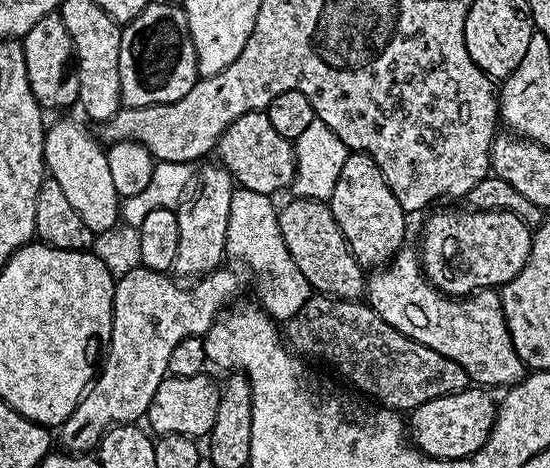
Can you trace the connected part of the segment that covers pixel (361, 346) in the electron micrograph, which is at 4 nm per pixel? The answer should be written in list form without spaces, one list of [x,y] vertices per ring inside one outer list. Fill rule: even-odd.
[[[321,294],[311,295],[300,312],[285,321],[284,340],[297,355],[311,361],[323,360],[324,363],[331,364],[344,379],[351,380],[359,388],[357,391],[363,397],[371,396],[366,398],[377,402],[381,407],[392,408],[399,414],[409,413],[424,402],[432,402],[432,398],[444,398],[448,394],[463,392],[472,384],[464,366],[456,366],[452,358],[444,358],[444,354],[436,354],[436,350],[428,350],[428,346],[400,334],[400,330],[384,322],[380,314],[373,312],[366,302],[337,300],[334,296]]]

